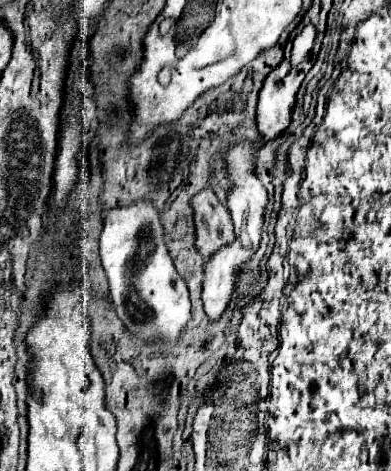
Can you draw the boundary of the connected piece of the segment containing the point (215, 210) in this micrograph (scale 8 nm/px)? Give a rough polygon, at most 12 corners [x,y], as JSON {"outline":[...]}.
{"outline":[[213,189],[191,197],[195,245],[209,257],[233,241],[233,223]]}

